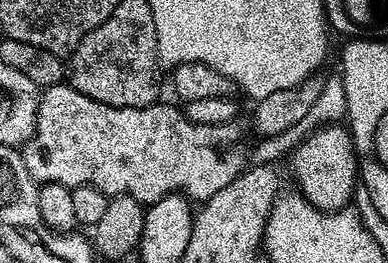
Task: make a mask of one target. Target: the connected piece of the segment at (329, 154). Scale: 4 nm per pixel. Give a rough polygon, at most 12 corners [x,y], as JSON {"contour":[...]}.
{"contour":[[341,123],[291,154],[296,188],[316,209],[354,200],[359,162]]}

